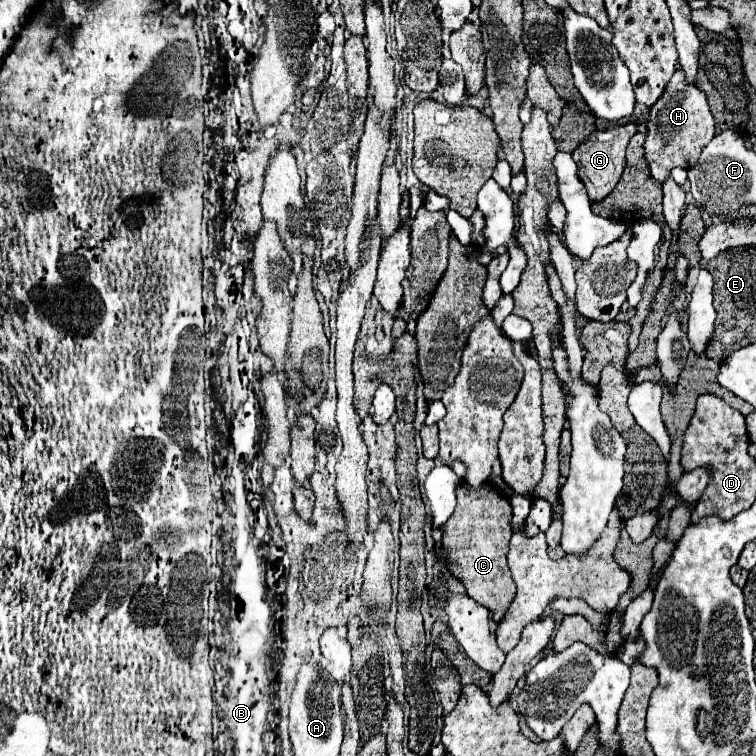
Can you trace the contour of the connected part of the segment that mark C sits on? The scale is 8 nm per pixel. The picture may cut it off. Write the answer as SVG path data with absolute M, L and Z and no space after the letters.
M463 481L455 493L457 507L441 527L441 541L437 547L445 549L443 555L447 559L447 567L463 583L467 595L485 605L493 613L493 621L499 623L515 597L515 583L507 567L507 551L511 539L509 499L489 481L479 489L473 489L467 481Z

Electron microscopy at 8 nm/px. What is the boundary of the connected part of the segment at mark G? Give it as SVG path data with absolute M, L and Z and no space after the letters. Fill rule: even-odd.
M633 123L621 125L621 127L613 127L613 129L605 129L605 131L593 131L585 143L581 143L575 151L573 151L573 159L579 167L577 175L581 179L581 183L585 183L587 195L593 203L603 201L619 183L621 173L625 169L625 149L629 139L637 133L637 127Z

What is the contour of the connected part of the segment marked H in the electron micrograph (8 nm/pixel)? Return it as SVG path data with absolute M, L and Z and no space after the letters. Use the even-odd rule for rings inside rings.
M677 65L677 71L667 85L661 99L651 107L649 123L647 123L647 141L645 141L645 157L651 169L651 175L657 181L665 181L667 173L673 167L689 169L697 163L701 149L713 139L715 135L715 121L709 111L705 93L699 91L695 85L685 83L685 75Z

